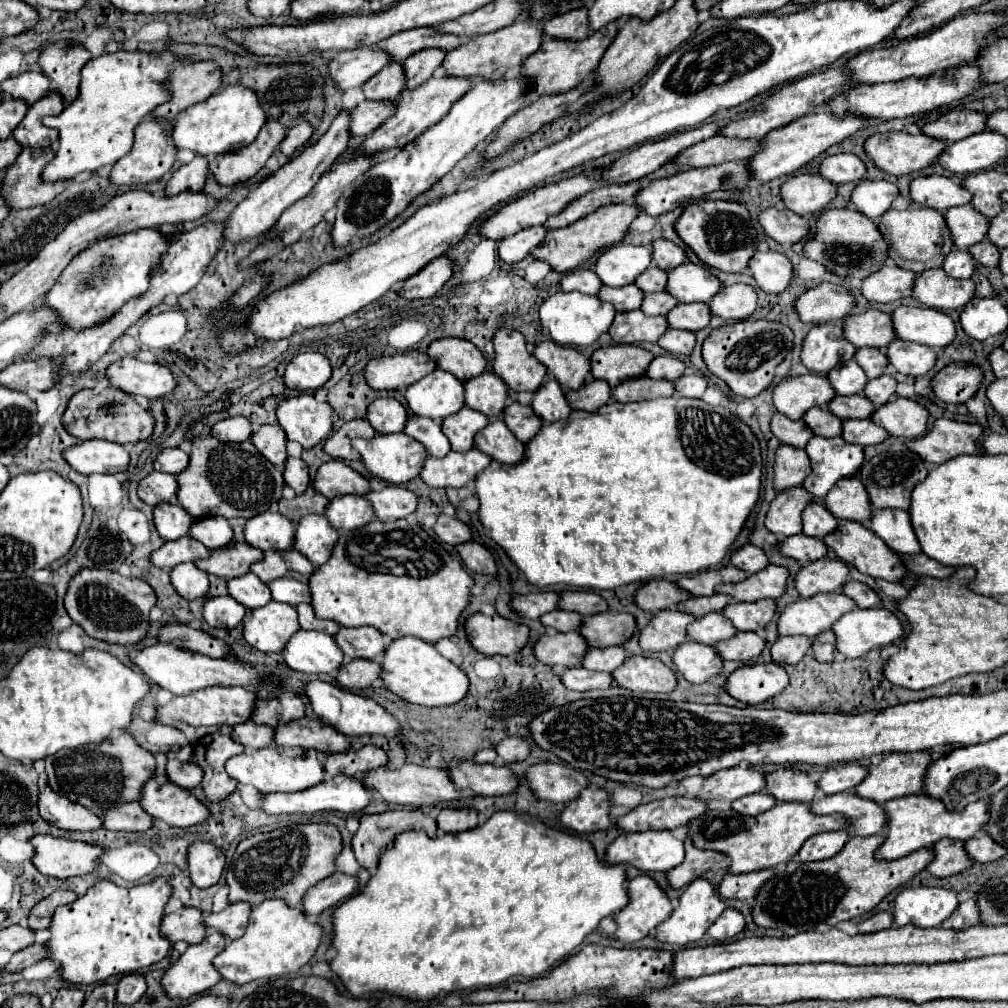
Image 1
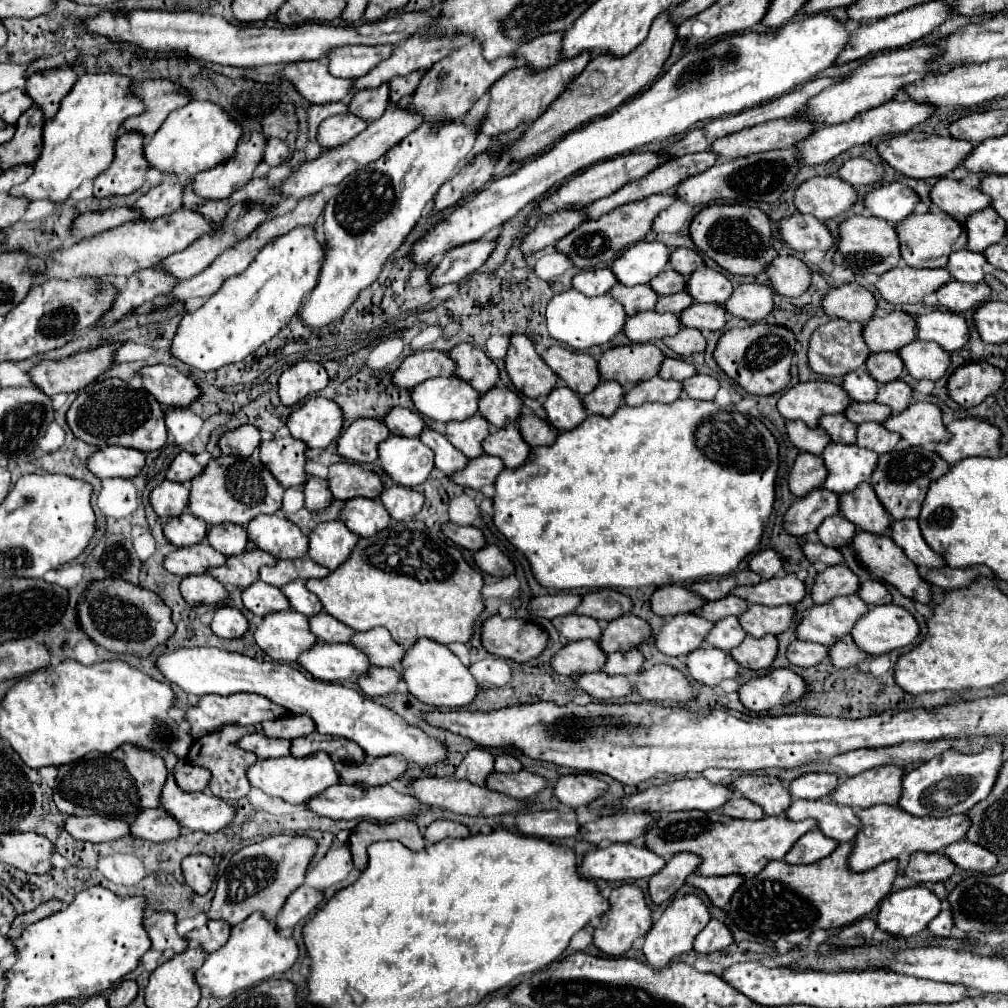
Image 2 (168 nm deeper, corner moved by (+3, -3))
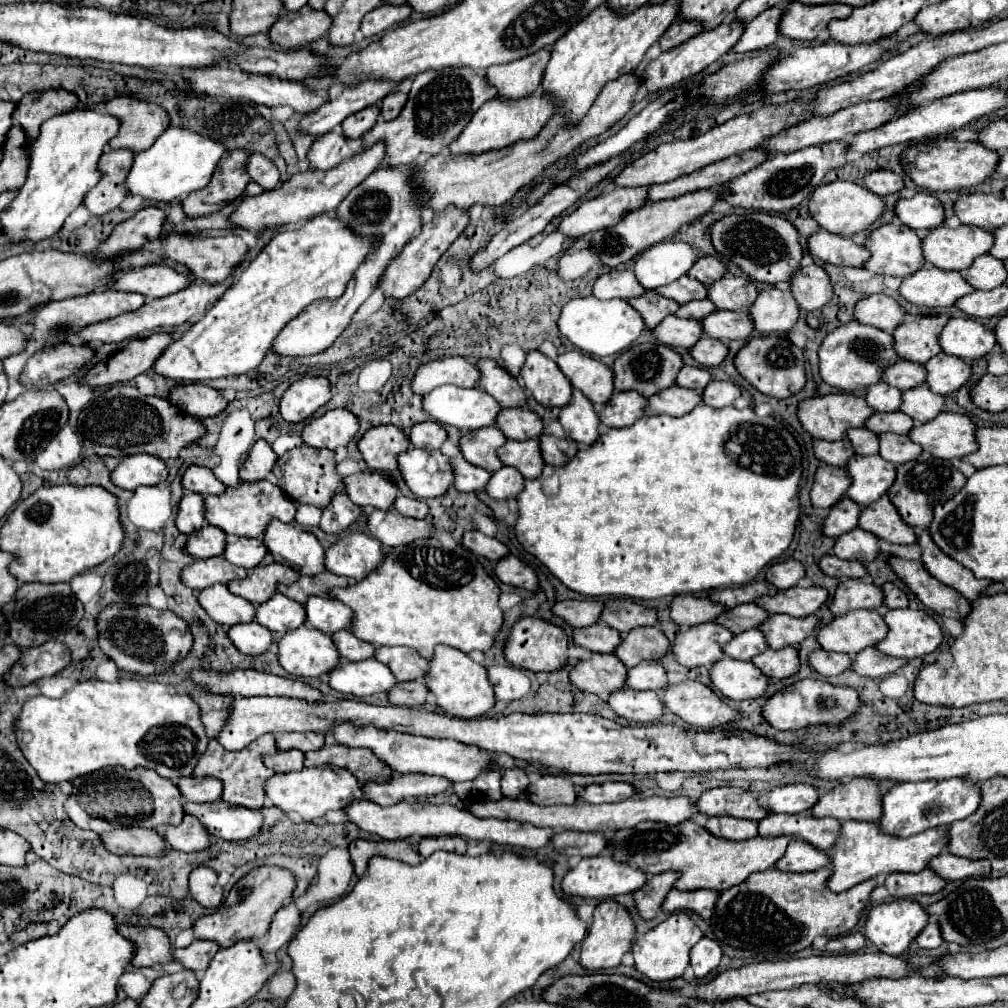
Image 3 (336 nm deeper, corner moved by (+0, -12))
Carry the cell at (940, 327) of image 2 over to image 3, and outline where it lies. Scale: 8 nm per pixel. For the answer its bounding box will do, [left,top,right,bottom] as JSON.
[938,318,996,360]

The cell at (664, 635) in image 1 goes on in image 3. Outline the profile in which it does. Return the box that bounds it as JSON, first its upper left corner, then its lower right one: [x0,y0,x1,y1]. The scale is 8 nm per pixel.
[672,622,732,668]

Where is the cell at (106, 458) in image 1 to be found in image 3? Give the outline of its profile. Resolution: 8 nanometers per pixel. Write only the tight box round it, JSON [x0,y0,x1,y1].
[110,454,168,490]

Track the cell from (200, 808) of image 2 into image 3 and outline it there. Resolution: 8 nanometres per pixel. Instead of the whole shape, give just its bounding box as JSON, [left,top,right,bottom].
[184,800,264,840]

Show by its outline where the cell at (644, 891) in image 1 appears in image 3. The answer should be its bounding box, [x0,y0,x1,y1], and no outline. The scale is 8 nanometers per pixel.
[580,900,636,970]

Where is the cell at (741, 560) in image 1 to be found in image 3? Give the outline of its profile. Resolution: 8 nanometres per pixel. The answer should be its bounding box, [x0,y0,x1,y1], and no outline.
[766,560,804,590]

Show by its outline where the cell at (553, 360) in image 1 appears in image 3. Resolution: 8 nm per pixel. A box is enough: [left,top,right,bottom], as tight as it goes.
[556,350,614,404]

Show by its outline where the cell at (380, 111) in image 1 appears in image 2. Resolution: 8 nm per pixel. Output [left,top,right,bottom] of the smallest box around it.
[317,113,367,149]

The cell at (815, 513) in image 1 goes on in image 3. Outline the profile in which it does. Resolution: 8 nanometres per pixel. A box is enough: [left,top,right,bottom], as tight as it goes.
[834,528,880,562]

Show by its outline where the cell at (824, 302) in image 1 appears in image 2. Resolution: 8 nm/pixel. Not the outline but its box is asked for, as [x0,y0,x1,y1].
[823,283,877,323]

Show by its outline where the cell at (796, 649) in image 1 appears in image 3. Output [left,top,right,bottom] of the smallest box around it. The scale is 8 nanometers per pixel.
[808,648,852,676]

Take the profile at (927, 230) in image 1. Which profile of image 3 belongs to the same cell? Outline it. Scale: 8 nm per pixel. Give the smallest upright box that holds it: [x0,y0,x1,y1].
[922,224,992,272]

